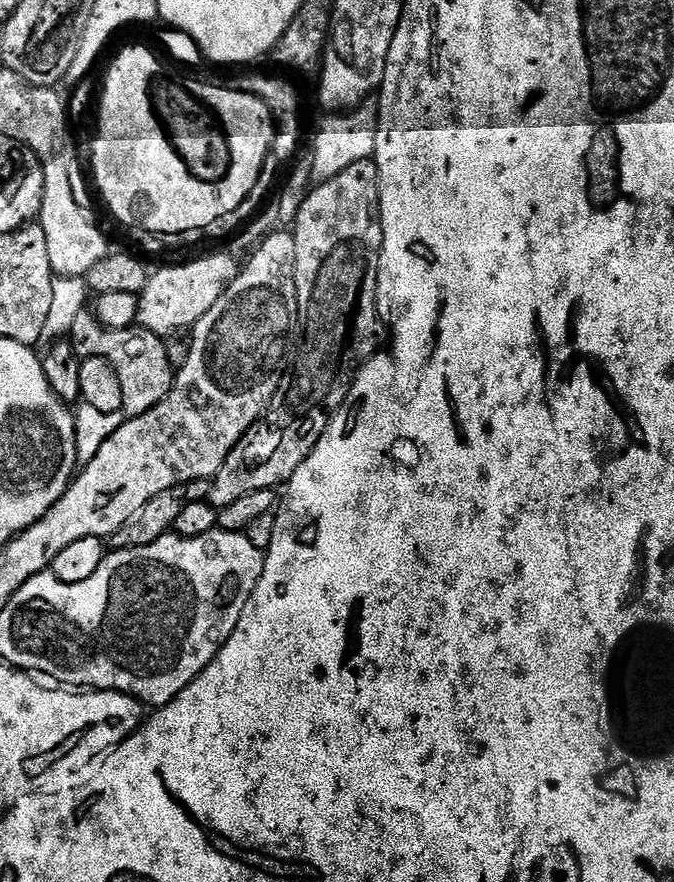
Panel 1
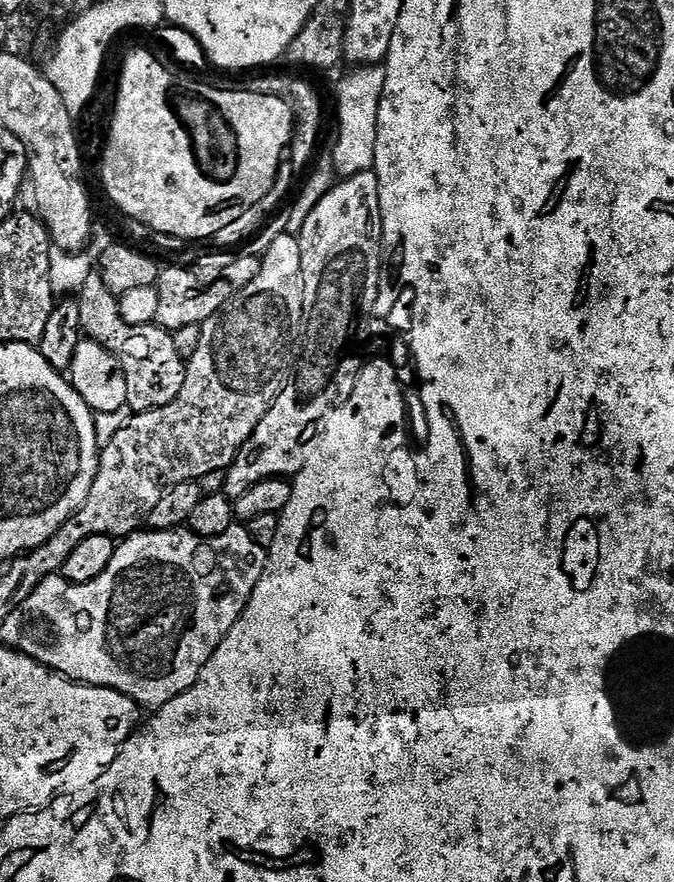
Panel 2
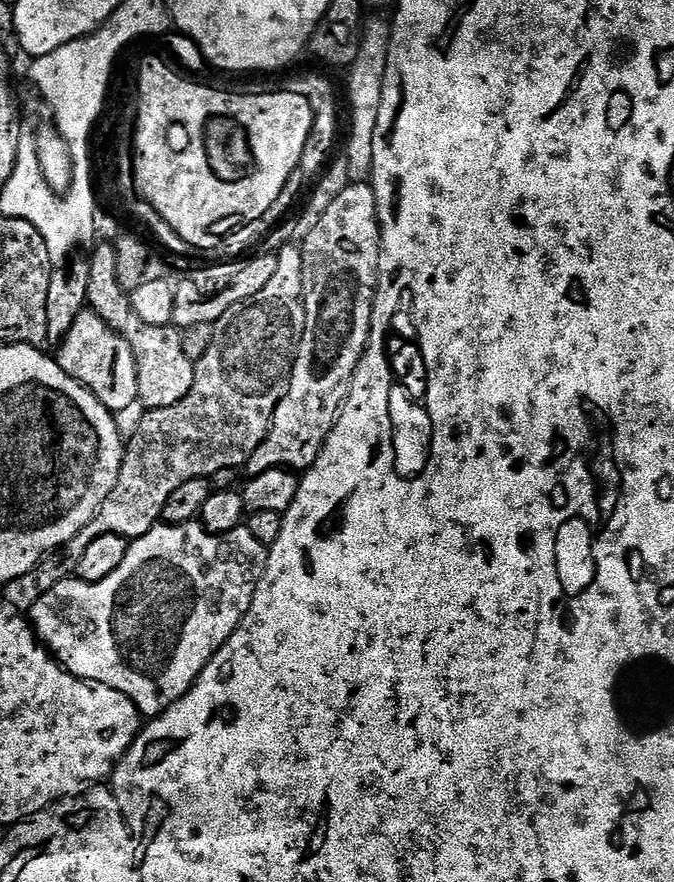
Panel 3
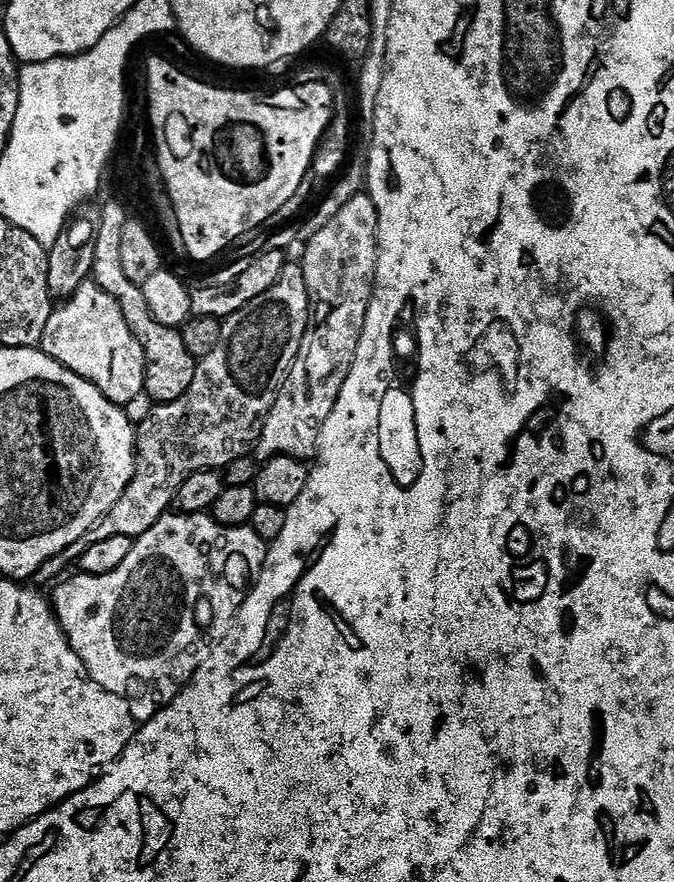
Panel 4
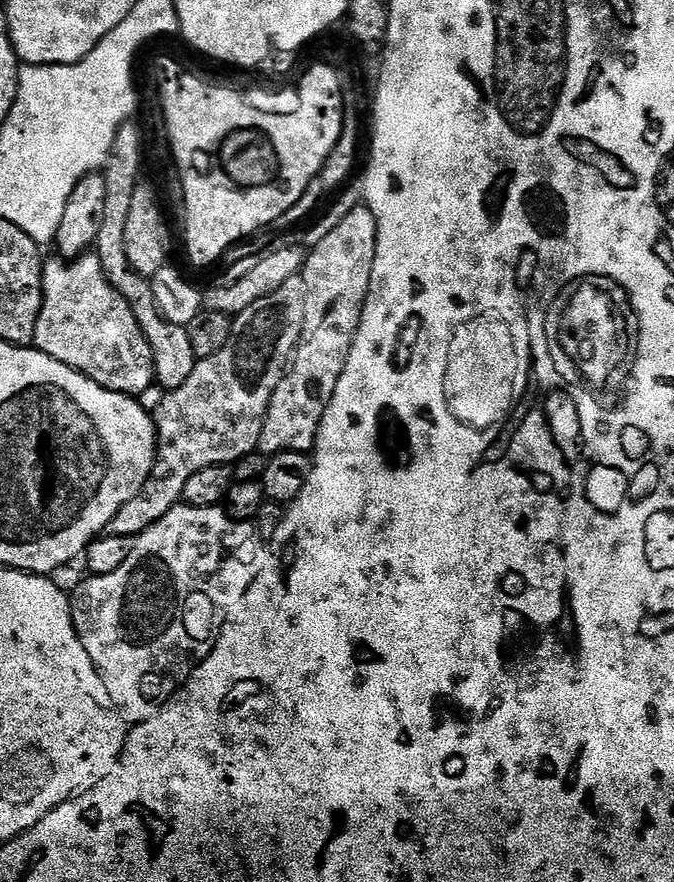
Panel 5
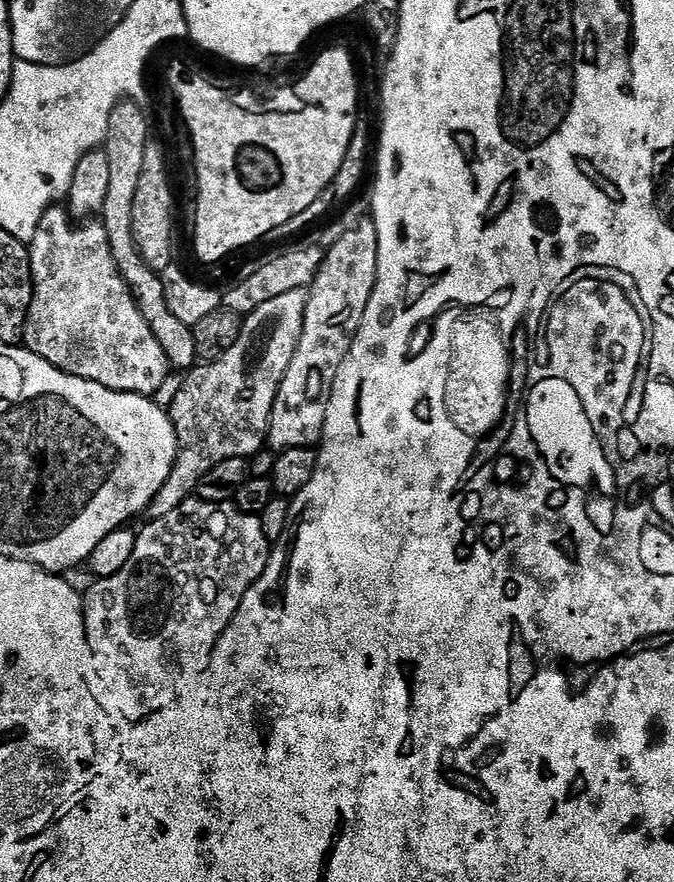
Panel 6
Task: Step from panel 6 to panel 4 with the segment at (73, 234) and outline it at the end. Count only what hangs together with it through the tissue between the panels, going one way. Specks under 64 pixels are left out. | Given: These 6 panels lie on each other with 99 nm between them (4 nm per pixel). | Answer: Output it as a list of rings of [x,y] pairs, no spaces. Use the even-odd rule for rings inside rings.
[[[94,282],[85,283],[74,295],[53,307],[39,347],[64,368],[94,385],[110,402],[123,406],[145,392],[146,362],[142,346],[130,334],[130,326],[126,326],[122,306]]]

